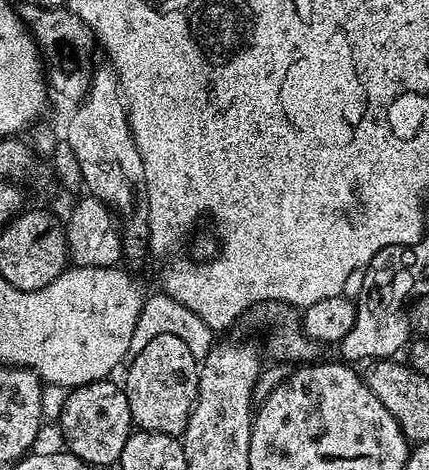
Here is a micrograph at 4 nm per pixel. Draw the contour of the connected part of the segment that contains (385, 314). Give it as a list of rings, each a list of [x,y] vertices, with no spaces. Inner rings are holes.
[[[388,249],[379,251],[371,259],[371,263],[360,274],[361,286],[357,289],[356,300],[359,302],[359,312],[355,319],[355,327],[343,335],[343,339],[336,343],[336,356],[345,363],[372,363],[389,358],[396,358],[408,346],[411,340],[411,325],[401,325],[397,321],[397,311],[403,307],[393,290],[397,281],[397,272],[401,273],[406,268],[404,256],[394,254]]]

